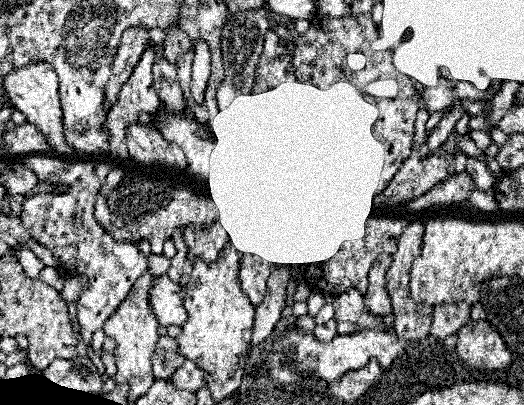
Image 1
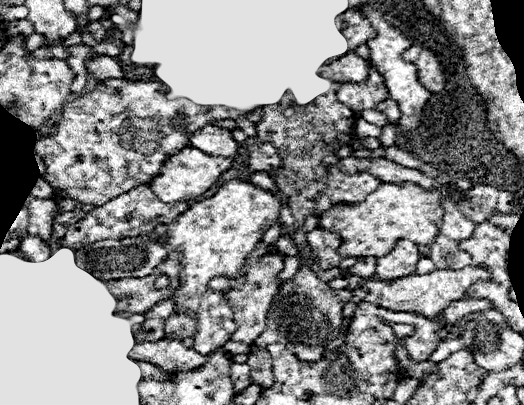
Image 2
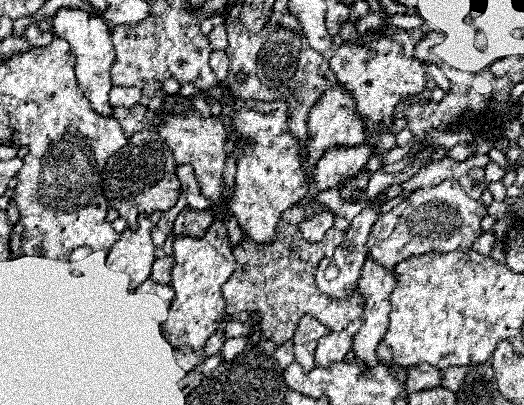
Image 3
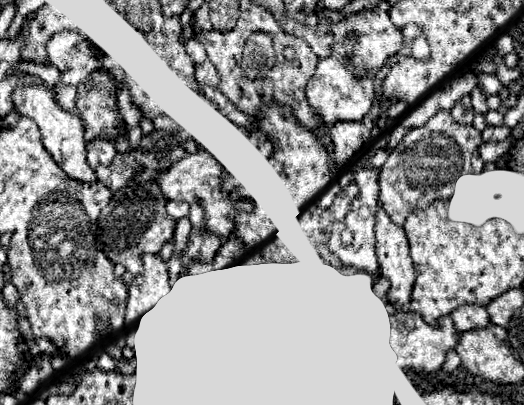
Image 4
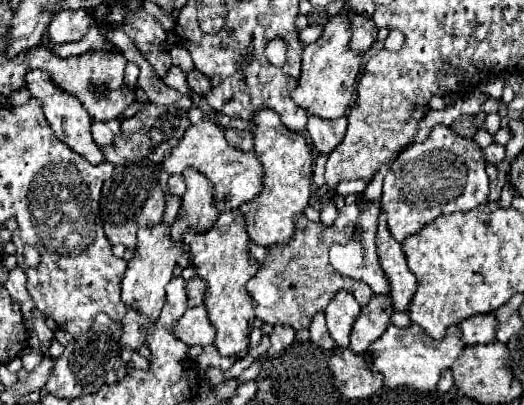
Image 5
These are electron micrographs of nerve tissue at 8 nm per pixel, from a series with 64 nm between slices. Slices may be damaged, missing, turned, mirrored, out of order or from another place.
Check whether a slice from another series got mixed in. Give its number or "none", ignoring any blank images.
none

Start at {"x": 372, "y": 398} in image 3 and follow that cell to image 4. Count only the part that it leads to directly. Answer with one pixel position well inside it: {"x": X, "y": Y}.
{"x": 402, "y": 342}

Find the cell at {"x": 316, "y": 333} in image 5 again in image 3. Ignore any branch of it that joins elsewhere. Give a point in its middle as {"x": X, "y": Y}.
{"x": 284, "y": 355}

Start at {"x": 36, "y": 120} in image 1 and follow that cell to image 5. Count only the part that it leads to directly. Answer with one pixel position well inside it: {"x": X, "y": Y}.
{"x": 66, "y": 114}

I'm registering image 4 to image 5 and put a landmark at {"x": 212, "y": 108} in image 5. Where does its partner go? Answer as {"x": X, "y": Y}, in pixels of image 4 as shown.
{"x": 231, "y": 106}

